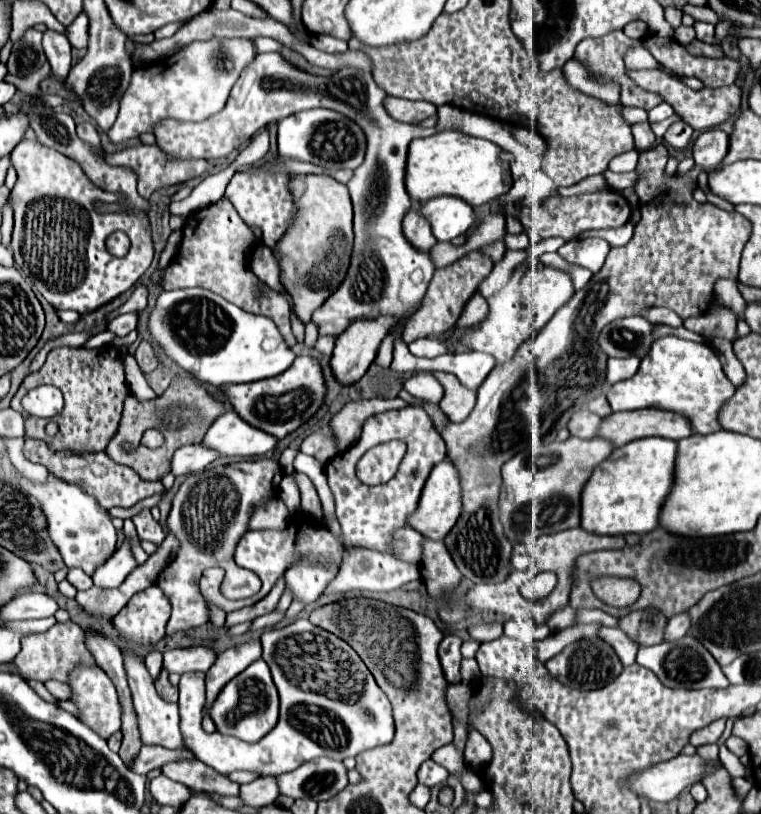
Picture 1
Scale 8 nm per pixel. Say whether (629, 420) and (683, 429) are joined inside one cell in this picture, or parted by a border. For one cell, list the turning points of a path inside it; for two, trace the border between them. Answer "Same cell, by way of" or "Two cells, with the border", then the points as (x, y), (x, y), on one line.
Same cell, by way of (656, 420)

